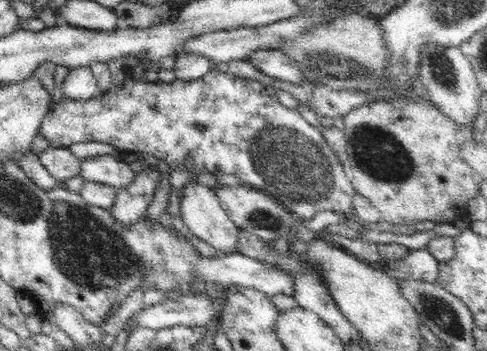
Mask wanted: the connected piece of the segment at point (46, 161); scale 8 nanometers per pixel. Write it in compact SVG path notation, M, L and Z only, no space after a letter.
M52 147L39 154L40 161L44 167L52 174L52 177L60 181L68 181L72 177L79 175L80 158L76 158L68 147Z

